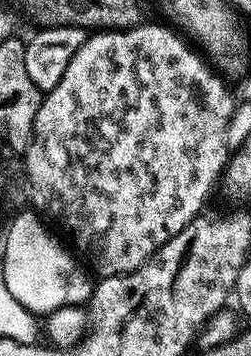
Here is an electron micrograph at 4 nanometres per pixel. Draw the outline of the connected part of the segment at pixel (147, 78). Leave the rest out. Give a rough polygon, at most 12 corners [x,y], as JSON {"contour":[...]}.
{"contour":[[176,29],[90,33],[23,154],[101,278],[204,211],[226,79]]}

